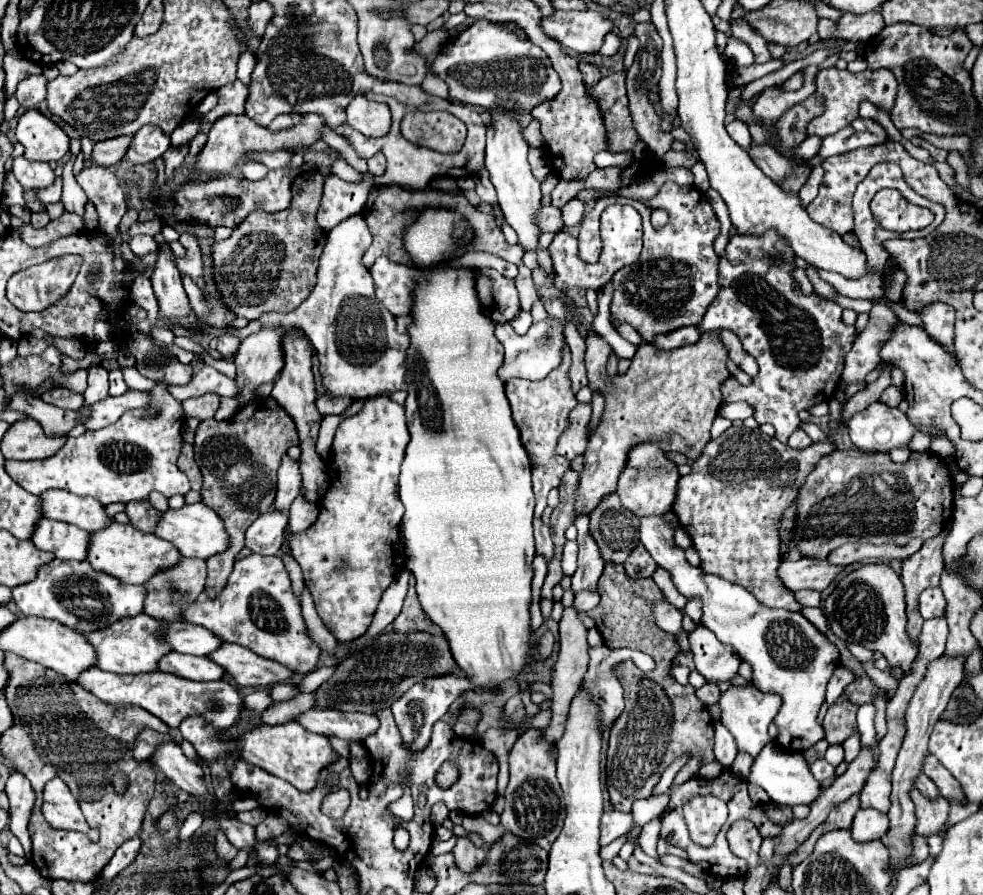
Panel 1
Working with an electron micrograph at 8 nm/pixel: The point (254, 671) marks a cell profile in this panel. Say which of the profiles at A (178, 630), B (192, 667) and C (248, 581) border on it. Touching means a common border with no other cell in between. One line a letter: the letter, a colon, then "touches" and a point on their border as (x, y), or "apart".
A: touches (215, 649)
B: touches (216, 663)
C: touches (261, 656)

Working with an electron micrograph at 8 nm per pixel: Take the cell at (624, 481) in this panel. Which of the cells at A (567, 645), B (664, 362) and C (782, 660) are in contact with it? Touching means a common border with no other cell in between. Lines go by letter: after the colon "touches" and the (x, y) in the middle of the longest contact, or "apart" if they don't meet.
A: apart
B: touches (629, 451)
C: touches (651, 515)

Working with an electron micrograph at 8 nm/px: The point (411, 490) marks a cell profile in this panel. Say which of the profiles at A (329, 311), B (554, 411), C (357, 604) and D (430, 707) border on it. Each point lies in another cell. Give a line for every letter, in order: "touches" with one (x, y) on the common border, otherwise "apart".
A: touches (406, 355)
B: touches (523, 447)
C: touches (398, 486)
D: touches (470, 682)

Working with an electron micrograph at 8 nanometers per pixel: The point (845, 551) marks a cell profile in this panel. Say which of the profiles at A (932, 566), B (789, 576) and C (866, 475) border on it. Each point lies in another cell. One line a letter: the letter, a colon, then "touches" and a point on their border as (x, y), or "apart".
A: touches (915, 551)
B: touches (834, 564)
C: touches (873, 544)

